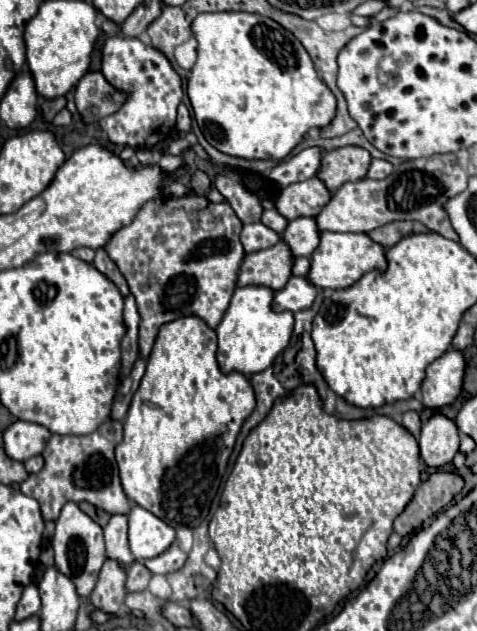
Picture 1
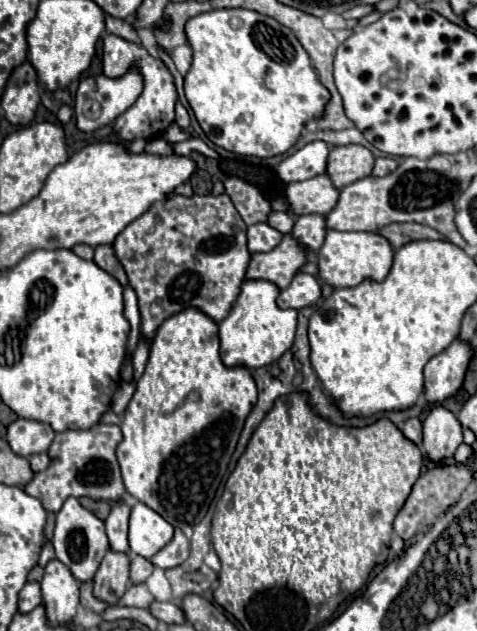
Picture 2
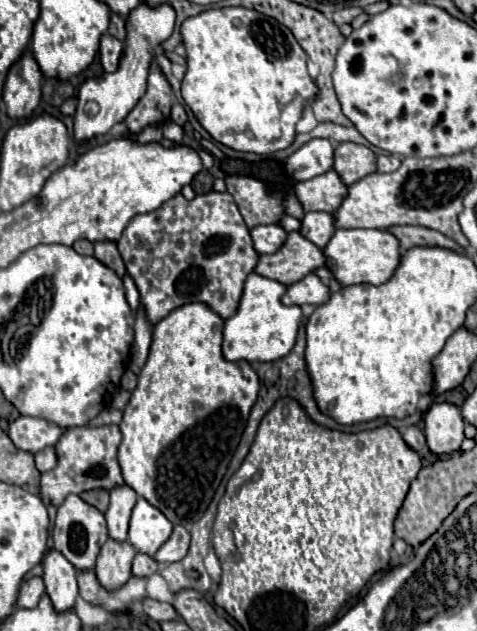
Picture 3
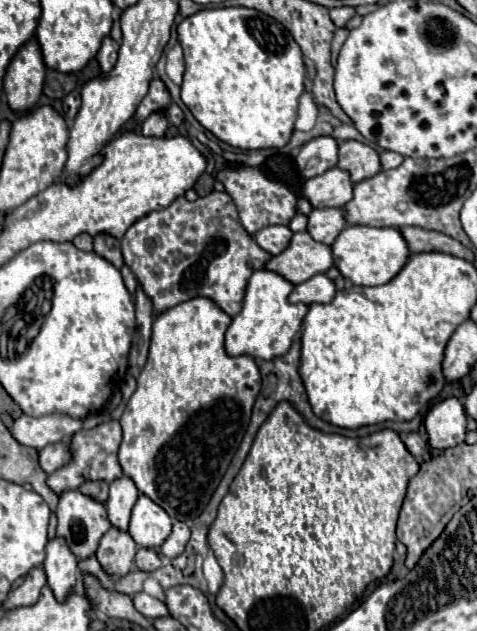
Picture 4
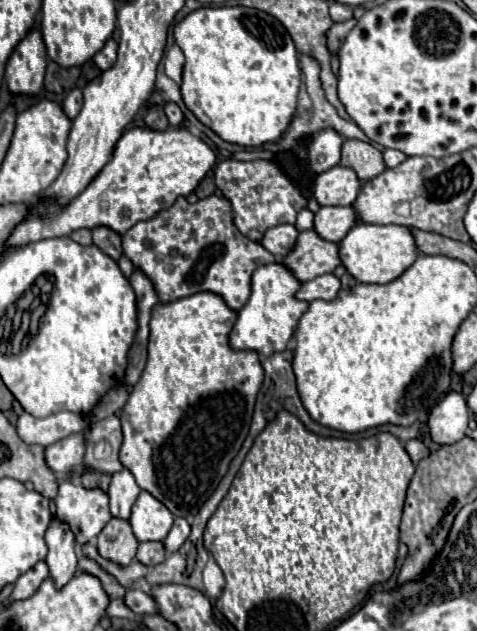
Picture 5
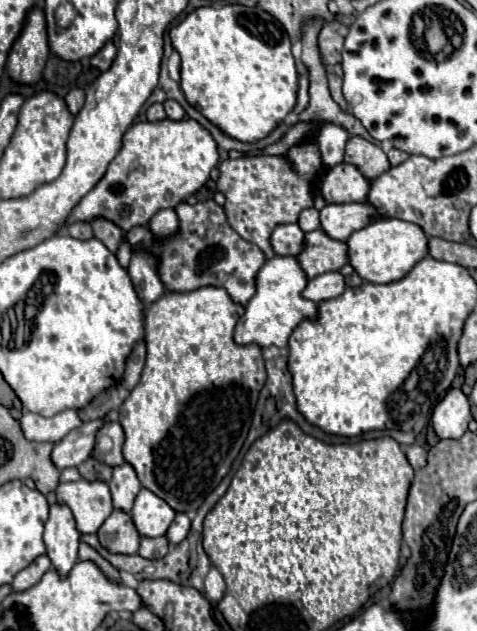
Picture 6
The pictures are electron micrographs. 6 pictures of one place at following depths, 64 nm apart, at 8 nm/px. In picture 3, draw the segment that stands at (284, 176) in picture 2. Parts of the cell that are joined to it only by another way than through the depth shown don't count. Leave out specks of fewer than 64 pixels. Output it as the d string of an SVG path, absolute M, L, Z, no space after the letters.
M310 140L284 162L284 170L292 180L310 180L332 168L332 156L330 140Z

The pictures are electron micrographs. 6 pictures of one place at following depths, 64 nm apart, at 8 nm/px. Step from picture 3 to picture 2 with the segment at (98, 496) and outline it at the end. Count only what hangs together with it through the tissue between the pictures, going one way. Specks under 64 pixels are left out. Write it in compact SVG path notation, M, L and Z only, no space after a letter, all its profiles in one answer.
M80 498L80 504L82 504L84 508L88 508L90 512L94 512L100 520L106 520L106 518L108 518L108 512L110 512L108 502L96 502L96 500L92 500L92 498Z

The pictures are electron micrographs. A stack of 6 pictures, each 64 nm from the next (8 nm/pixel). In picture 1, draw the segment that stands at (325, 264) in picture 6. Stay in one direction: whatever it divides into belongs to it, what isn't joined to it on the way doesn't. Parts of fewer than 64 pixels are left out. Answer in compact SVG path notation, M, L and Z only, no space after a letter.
M284 242L274 244L272 248L246 254L240 272L238 272L238 288L244 286L266 286L272 290L284 288L286 280L292 276L292 256Z

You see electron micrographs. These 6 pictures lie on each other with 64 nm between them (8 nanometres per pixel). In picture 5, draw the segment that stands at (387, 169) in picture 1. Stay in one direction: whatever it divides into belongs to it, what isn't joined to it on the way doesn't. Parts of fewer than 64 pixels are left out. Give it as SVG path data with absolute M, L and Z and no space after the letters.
M384 150L384 164L386 168L396 168L400 162L404 162L406 156L398 150Z

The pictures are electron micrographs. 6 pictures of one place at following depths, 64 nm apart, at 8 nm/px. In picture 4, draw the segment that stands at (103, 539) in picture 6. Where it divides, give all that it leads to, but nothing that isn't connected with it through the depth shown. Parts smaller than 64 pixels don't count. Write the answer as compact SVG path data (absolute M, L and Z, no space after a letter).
M110 528L104 538L100 540L100 546L96 550L96 558L104 572L112 576L126 576L132 570L134 556L138 552L138 546L130 538L128 532L120 532L116 528Z

